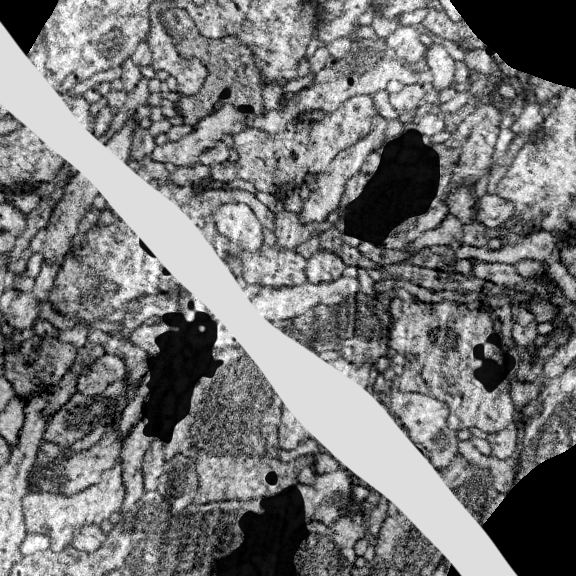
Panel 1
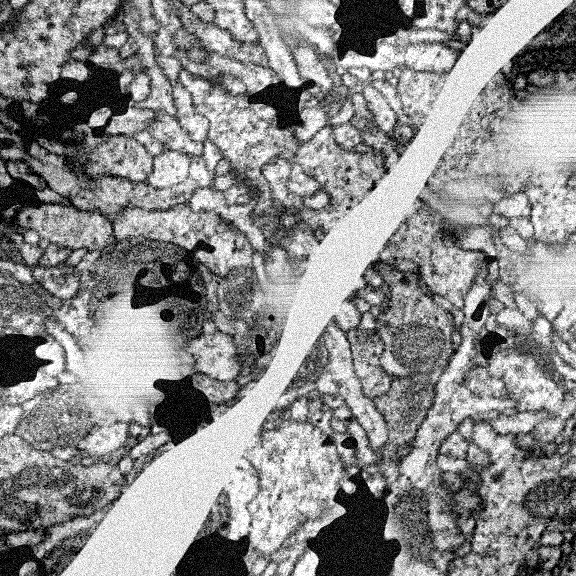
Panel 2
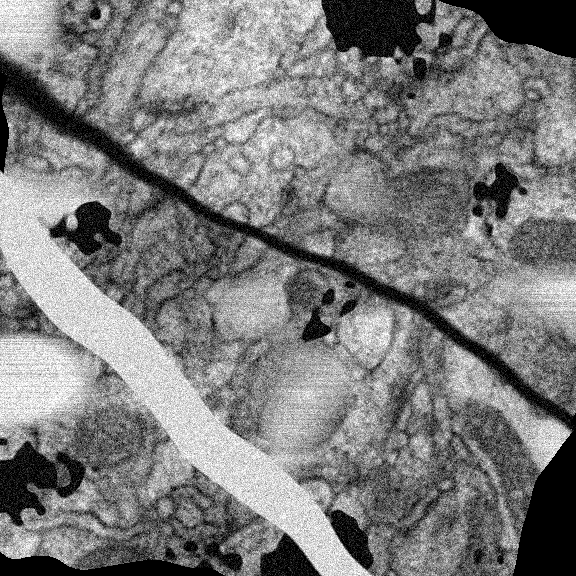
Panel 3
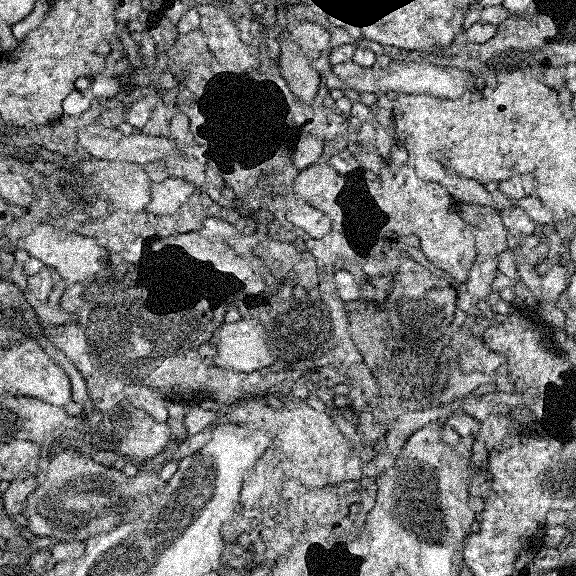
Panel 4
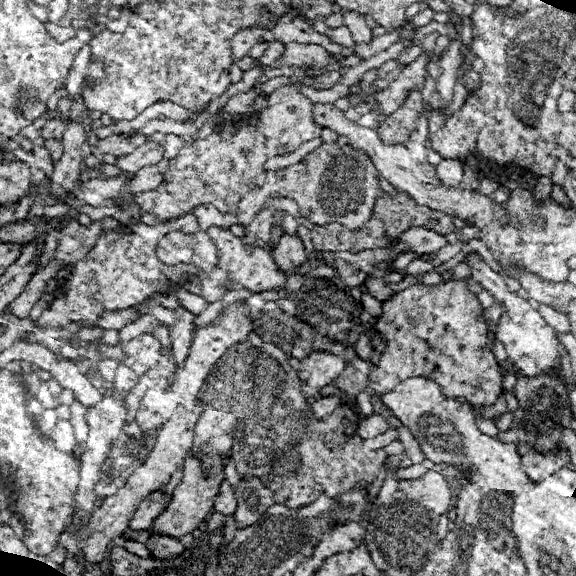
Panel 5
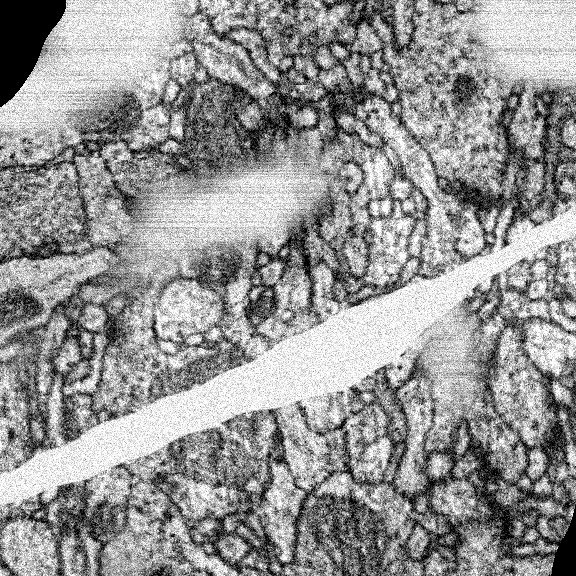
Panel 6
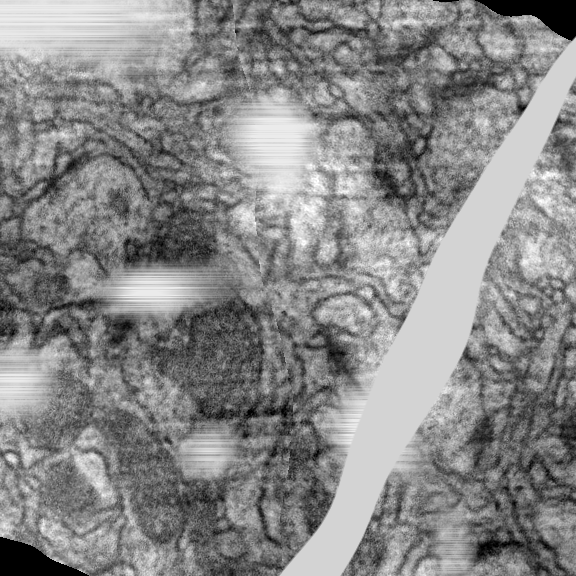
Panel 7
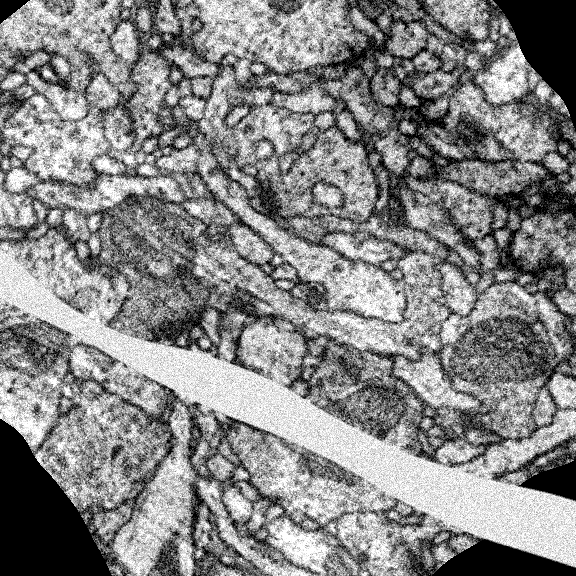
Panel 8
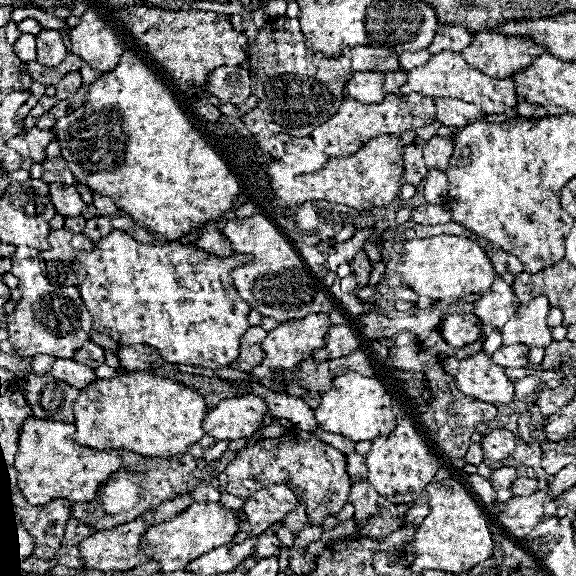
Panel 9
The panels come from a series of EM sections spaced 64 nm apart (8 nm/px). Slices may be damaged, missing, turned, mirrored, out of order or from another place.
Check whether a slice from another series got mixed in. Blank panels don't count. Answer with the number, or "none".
9

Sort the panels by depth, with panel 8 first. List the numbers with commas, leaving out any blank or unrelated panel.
8, 6, 3, 4, 2, 5, 7, 1

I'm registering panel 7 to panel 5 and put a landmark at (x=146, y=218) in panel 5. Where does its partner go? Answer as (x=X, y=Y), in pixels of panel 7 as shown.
(x=400, y=310)

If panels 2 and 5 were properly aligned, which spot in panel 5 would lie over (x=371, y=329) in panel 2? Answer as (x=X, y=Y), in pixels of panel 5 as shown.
(x=311, y=225)

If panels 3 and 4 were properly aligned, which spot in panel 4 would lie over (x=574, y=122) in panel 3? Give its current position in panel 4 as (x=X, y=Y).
(x=541, y=478)

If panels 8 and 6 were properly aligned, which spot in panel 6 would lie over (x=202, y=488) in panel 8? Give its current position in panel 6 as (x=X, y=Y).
(x=61, y=305)

